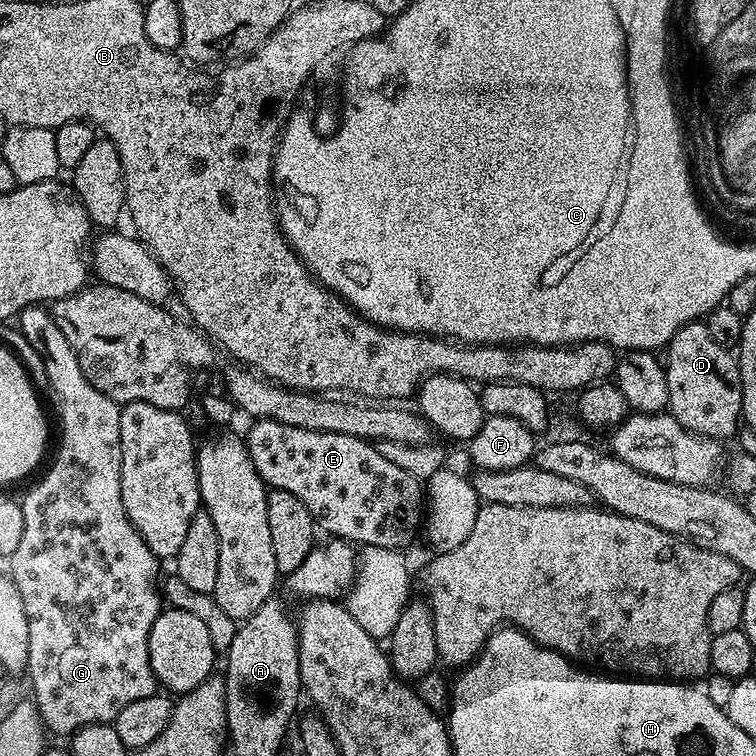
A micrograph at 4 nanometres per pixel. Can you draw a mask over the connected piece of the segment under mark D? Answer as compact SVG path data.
M697 322L694 324L687 324L682 326L682 330L678 330L674 334L674 338L668 345L666 345L666 353L668 352L668 360L666 356L666 367L664 373L666 374L666 386L670 386L670 398L668 399L667 411L675 418L680 425L686 430L690 430L699 436L708 436L711 440L718 440L721 442L727 441L727 436L730 438L737 435L738 429L742 424L742 413L744 407L742 406L742 378L740 377L740 361L729 349L723 348L718 342L714 342L714 337L710 335L707 323Z

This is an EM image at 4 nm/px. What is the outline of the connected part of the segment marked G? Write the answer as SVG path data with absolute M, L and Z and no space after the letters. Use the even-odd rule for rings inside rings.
M33 306L23 308L18 317L20 332L24 335L24 340L36 351L38 359L44 363L44 376L48 379L48 388L52 391L52 400L56 403L56 412L60 415L60 449L56 452L56 457L52 460L52 465L48 468L48 473L22 496L20 505L22 506L22 538L18 542L18 550L10 557L10 575L14 586L18 586L18 594L22 594L22 606L26 610L26 626L30 626L30 650L28 651L28 666L26 669L26 679L30 685L31 699L34 701L37 712L43 727L49 733L57 732L65 738L71 737L80 728L88 727L91 724L111 725L122 714L125 706L130 706L130 702L138 702L138 698L150 698L157 695L158 685L156 675L150 666L150 650L148 649L148 639L150 638L150 626L158 618L162 611L162 592L158 587L161 579L161 561L146 546L142 534L130 522L126 514L126 506L122 506L122 438L120 437L120 409L121 405L115 404L102 390L98 390L82 374L82 366L78 362L78 354L70 342L66 342L66 334L58 330L58 322L53 318L51 311L44 306Z

